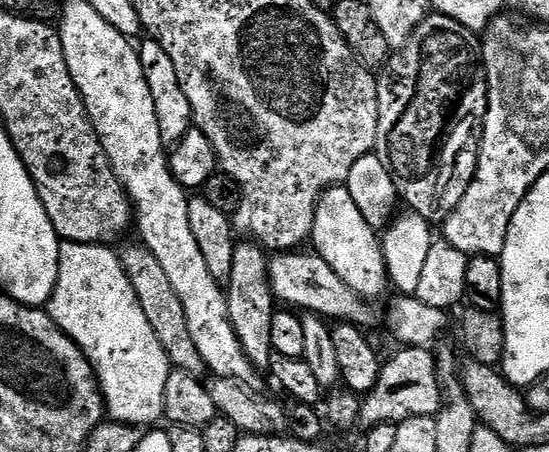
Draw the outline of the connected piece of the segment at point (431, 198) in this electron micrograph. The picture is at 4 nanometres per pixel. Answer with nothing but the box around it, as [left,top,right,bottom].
[388,16,487,222]

